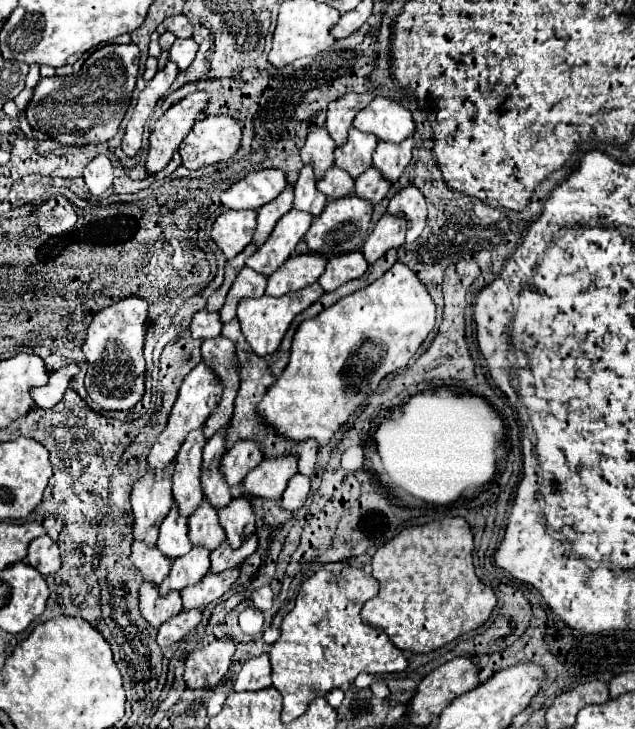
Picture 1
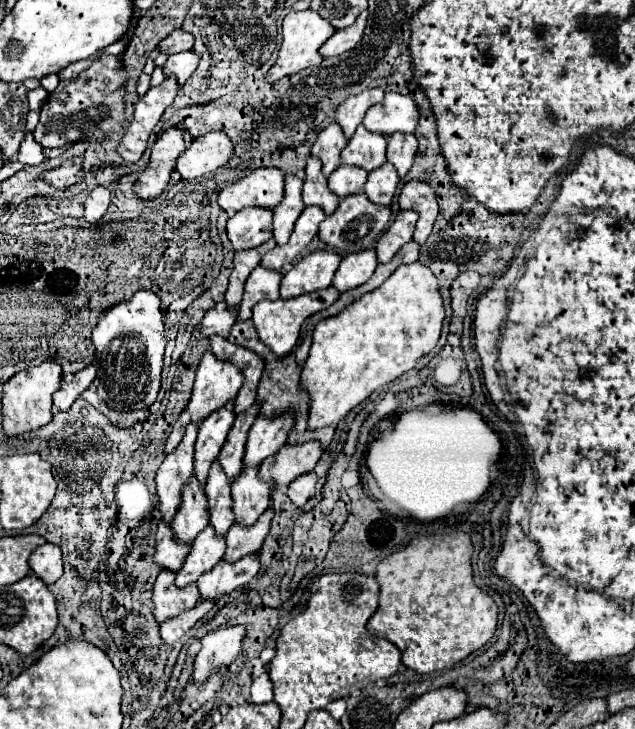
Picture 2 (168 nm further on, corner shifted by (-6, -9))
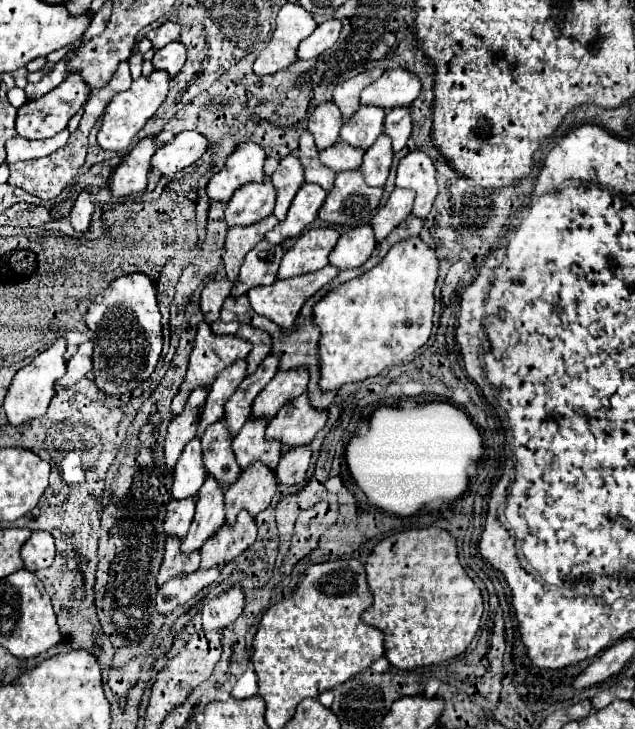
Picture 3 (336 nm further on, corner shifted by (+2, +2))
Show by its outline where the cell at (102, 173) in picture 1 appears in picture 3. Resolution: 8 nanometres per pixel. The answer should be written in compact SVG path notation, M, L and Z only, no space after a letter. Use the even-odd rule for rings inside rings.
M82 191L76 199L76 203L72 205L70 211L70 223L74 225L76 231L86 233L90 227L90 219L92 219L92 211L94 211L94 203L92 203L92 195L88 191Z

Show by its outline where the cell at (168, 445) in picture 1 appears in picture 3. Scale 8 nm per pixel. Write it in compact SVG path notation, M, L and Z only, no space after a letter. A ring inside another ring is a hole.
M202 321L198 325L198 335L196 335L196 341L194 341L194 349L192 349L192 355L190 355L190 365L188 365L184 383L180 385L180 391L174 397L174 401L172 401L172 415L178 417L182 413L182 407L186 403L188 395L194 389L198 389L198 387L210 387L216 381L216 377L220 375L220 371L224 371L226 367L230 367L238 359L244 359L248 355L248 349L252 349L252 347L248 345L248 341L244 341L240 337L238 339L236 337L214 337L214 333L210 331L210 325L206 321Z

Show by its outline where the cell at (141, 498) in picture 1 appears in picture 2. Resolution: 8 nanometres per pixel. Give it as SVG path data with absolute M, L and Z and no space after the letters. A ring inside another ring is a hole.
M188 424L186 434L178 448L170 452L156 474L156 486L158 486L158 498L160 498L160 512L164 522L172 522L172 516L176 514L180 500L182 500L182 486L190 480L192 468L194 468L194 442L198 436L198 424Z

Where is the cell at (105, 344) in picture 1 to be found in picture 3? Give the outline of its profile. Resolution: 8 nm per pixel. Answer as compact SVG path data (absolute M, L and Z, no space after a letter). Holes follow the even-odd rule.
M132 273L112 281L102 303L92 303L88 307L86 325L94 343L92 373L102 393L130 393L152 375L162 351L162 323L156 303L156 287L144 273Z

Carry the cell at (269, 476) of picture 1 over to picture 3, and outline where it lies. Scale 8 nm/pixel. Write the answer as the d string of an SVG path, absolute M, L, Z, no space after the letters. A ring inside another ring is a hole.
M302 393L296 401L290 401L280 409L276 421L270 421L266 427L268 439L278 439L284 449L292 449L298 445L310 445L314 435L324 427L328 413L312 409L308 405L308 395Z

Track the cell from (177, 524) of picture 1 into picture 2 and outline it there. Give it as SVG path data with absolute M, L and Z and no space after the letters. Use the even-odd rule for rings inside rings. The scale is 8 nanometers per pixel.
M192 474L190 482L184 484L184 492L182 492L182 502L180 508L176 510L176 516L172 518L172 532L176 534L176 538L180 542L192 542L206 526L208 526L208 496L204 492L204 488L198 484L196 476Z

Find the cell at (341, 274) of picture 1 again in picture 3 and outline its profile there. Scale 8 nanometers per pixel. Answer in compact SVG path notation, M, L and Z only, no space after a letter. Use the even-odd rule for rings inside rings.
M362 225L344 233L338 239L328 259L330 259L330 265L334 265L338 271L356 269L370 259L374 247L376 247L376 239L374 239L372 227Z

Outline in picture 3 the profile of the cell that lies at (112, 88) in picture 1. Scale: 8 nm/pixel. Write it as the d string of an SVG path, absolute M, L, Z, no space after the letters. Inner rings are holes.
M78 71L76 73L68 73L66 79L56 89L52 89L50 93L40 97L38 101L24 103L18 109L18 113L20 113L20 117L16 117L18 135L24 137L24 139L48 139L48 137L54 137L62 129L66 129L70 117L76 115L86 105L88 97L90 97L90 87L82 79L82 75Z

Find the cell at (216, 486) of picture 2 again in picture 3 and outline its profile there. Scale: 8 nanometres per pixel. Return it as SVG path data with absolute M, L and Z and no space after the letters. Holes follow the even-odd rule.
M224 421L210 425L202 435L202 455L204 455L204 469L210 477L218 481L222 489L228 489L240 477L240 467L232 457L232 439L224 433Z

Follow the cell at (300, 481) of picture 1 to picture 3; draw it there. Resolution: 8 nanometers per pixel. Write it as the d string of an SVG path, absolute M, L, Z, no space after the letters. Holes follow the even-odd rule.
M296 447L288 449L288 453L282 453L280 463L276 467L276 475L282 485L300 485L306 479L306 471L310 465L310 447Z

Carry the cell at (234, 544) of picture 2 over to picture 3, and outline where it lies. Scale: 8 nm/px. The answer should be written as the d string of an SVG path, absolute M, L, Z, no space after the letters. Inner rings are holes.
M252 463L252 467L244 469L240 473L240 481L232 485L224 493L224 503L226 503L226 525L236 523L236 515L244 509L252 517L262 513L272 497L276 493L276 479L274 473L260 463Z

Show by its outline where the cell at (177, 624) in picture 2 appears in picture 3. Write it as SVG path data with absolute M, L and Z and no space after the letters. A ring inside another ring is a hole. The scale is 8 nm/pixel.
M198 569L188 577L174 577L166 581L156 595L156 611L160 615L172 613L178 605L188 603L202 589L210 587L220 577L220 569Z

